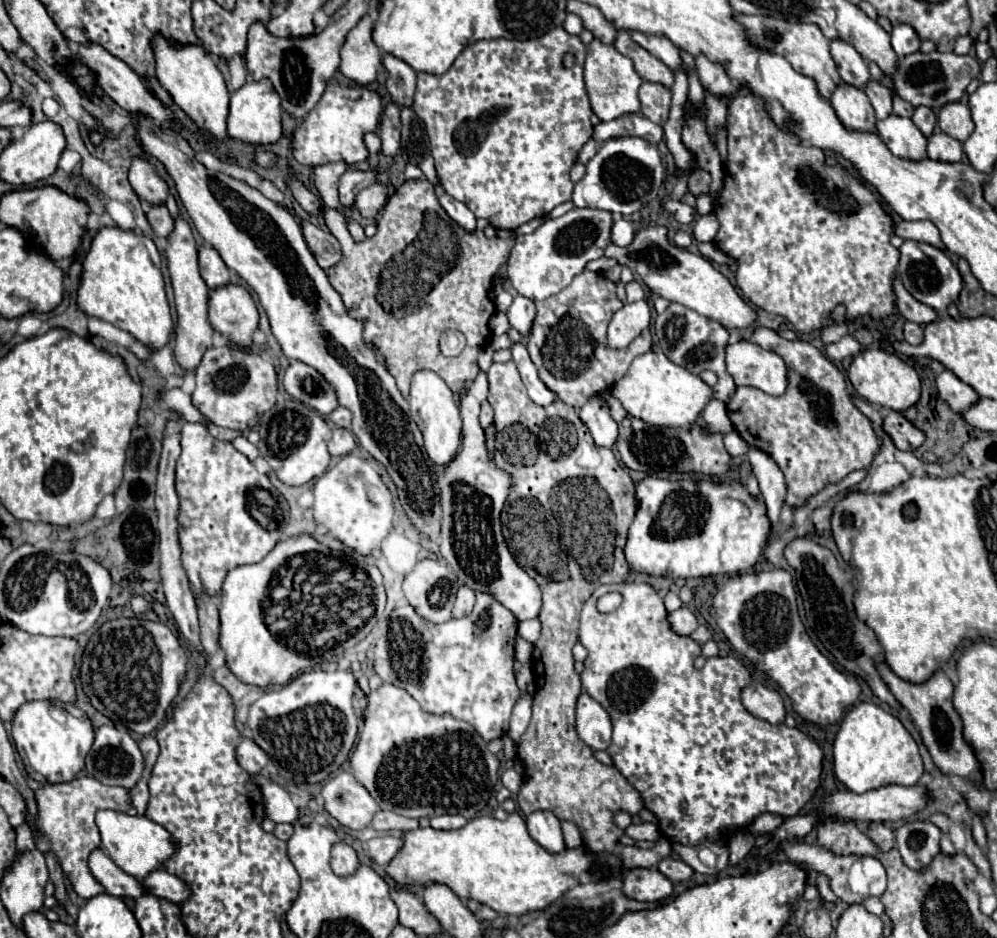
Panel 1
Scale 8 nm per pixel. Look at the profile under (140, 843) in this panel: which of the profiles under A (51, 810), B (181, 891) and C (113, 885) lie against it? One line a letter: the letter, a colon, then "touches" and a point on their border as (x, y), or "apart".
A: touches (110, 809)
B: touches (150, 872)
C: touches (117, 865)

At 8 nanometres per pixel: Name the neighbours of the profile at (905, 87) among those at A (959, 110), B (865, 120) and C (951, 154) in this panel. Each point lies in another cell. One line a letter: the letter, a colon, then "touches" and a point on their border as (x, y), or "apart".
A: touches (948, 104)
B: apart
C: apart

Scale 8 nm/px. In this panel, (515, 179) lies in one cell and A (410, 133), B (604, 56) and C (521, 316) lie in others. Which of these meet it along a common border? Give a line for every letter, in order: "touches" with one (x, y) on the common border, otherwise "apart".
A: touches (428, 141)
B: touches (584, 82)
C: apart

